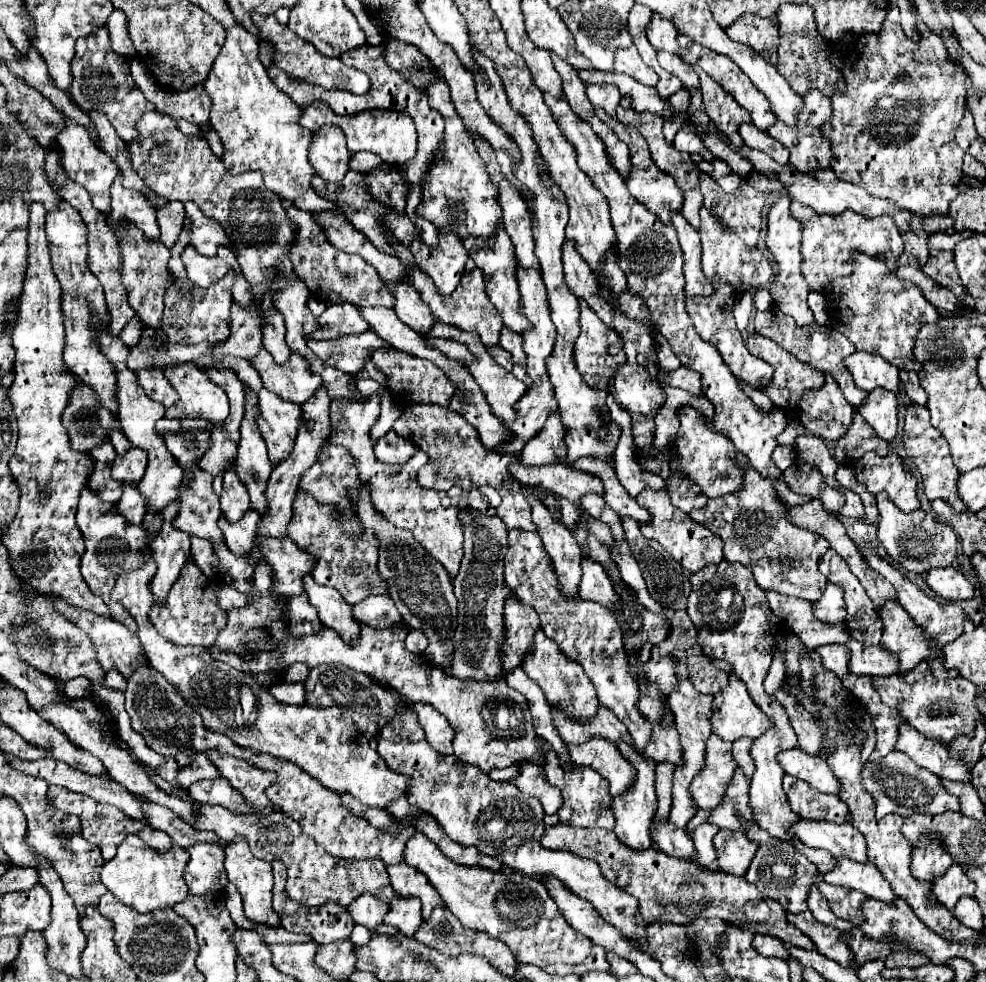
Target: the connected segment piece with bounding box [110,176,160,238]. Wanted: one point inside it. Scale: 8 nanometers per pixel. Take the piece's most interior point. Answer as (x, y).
(135, 206)

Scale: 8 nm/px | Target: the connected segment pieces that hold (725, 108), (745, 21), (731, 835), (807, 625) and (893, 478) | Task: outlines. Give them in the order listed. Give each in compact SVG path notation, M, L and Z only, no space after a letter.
M698 72L698 76L702 82L700 90L704 96L704 108L708 118L736 146L742 146L744 141L738 134L738 126L742 122L748 122L748 112L744 112L744 108L740 108L740 104L736 104L736 100L732 100L732 96L728 96L728 92L724 92L724 88L720 88L720 84L716 84L708 74Z
M744 14L738 18L738 24L732 24L730 28L726 28L726 32L732 40L754 48L770 64L776 62L776 50L780 42L776 18L766 20L756 14Z
M720 830L714 836L714 848L716 862L722 872L732 876L744 876L750 866L750 860L758 850L758 844L752 842L744 832Z
M766 592L766 600L778 622L794 632L810 650L824 644L846 644L850 640L848 628L844 624L824 624L816 620L812 614L812 602L808 600L776 592Z
M868 452L854 464L854 472L856 480L864 484L870 494L886 492L902 512L920 508L916 498L916 478L900 456L878 456L876 452Z

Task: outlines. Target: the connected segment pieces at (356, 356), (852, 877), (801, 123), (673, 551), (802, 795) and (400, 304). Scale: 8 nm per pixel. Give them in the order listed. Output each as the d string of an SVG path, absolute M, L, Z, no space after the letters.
M366 330L360 336L340 336L340 340L308 340L308 348L314 352L314 356L320 356L326 364L332 364L334 368L354 374L364 370L366 350L382 348L386 346L376 332Z
M838 856L836 868L832 872L826 872L824 880L828 884L836 884L836 886L844 886L844 888L864 892L866 896L876 898L876 900L886 900L886 902L890 900L892 902L892 900L898 898L892 892L886 878L882 876L882 872L870 862L860 864L860 862L848 860L844 856Z
M810 90L804 96L804 108L798 116L798 124L796 126L786 126L786 124L778 120L768 128L768 134L776 138L778 142L782 142L788 150L790 150L790 164L800 170L800 172L810 172L816 166L820 168L830 168L830 144L828 138L822 136L822 126L824 122L830 118L832 114L832 106L830 100L824 96L824 92L820 90Z
M644 488L638 496L636 502L642 508L648 508L652 520L648 524L640 524L640 530L646 538L652 538L656 542L660 542L660 546L676 560L680 562L686 570L690 572L698 572L700 568L708 566L708 564L720 564L722 556L720 556L720 538L712 536L712 532L708 532L708 528L704 528L704 524L696 524L690 514L680 512L678 508L674 508L668 500L668 492L666 490L654 490L654 488Z
M784 774L784 792L792 810L800 818L814 818L814 820L828 820L842 824L848 820L848 806L836 794L816 792L810 784L796 780L794 776Z
M400 280L400 284L388 284L388 292L392 292L396 300L394 312L400 316L400 320L424 336L432 328L434 316L418 296L416 288L412 288L408 280Z

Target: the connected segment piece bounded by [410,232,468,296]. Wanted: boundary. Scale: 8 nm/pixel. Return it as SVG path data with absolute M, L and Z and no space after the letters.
M452 232L448 234L440 234L438 236L440 242L436 248L428 246L422 240L412 240L410 248L414 250L414 254L422 254L422 260L418 262L418 268L428 274L436 286L436 290L444 296L448 296L460 282L462 274L464 274L464 264L468 260L468 252L464 250L462 242L458 236L452 236Z

